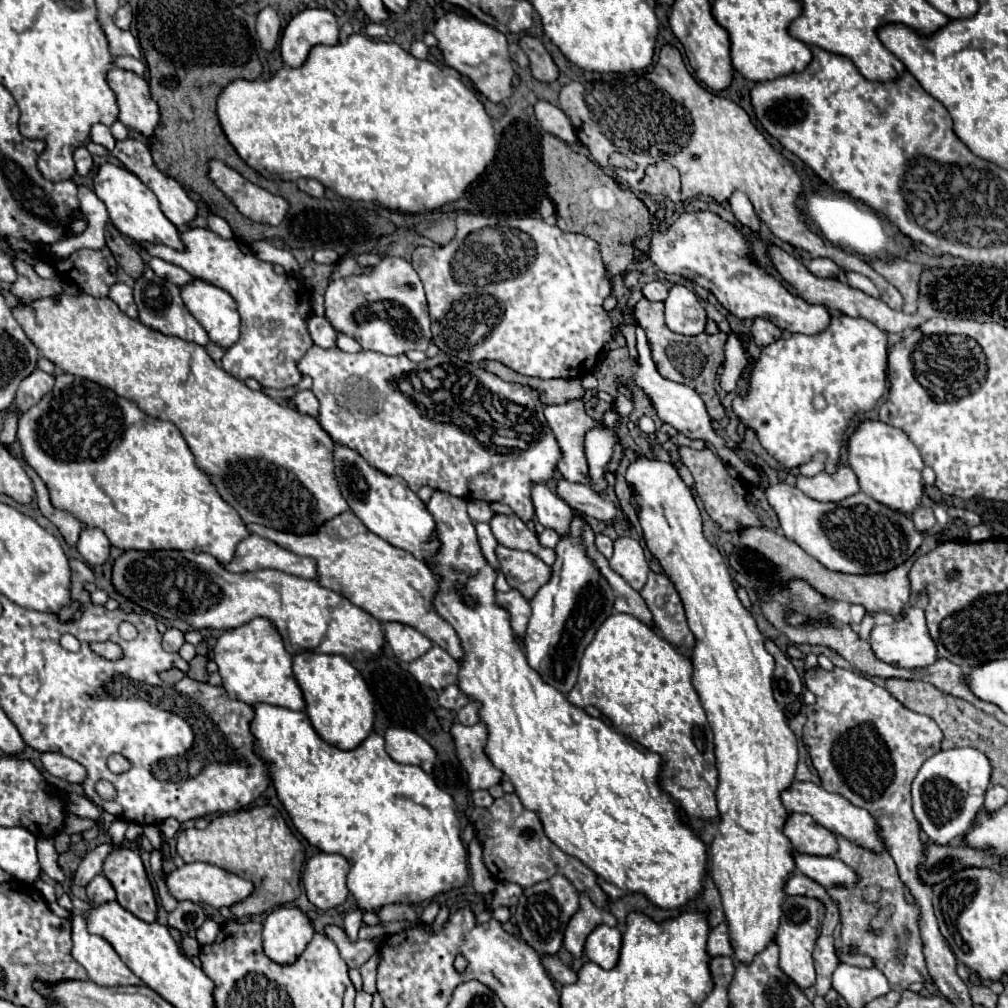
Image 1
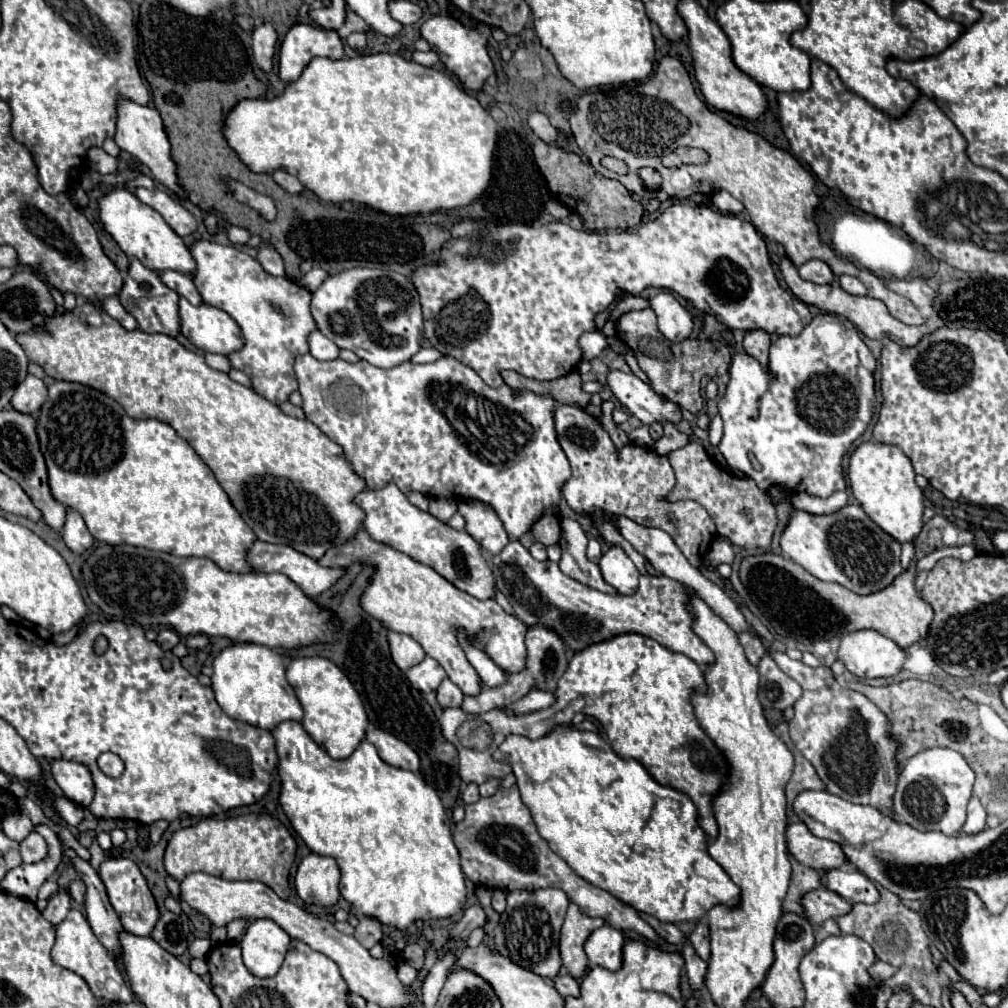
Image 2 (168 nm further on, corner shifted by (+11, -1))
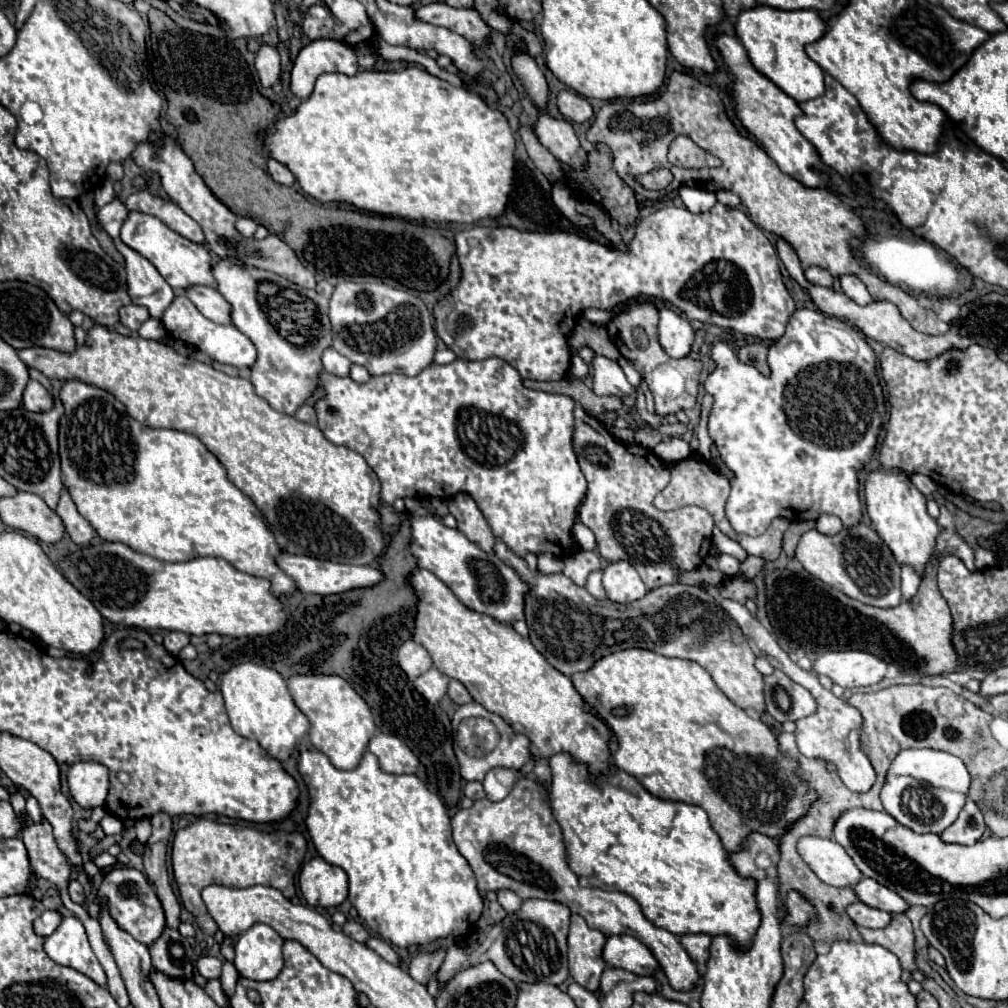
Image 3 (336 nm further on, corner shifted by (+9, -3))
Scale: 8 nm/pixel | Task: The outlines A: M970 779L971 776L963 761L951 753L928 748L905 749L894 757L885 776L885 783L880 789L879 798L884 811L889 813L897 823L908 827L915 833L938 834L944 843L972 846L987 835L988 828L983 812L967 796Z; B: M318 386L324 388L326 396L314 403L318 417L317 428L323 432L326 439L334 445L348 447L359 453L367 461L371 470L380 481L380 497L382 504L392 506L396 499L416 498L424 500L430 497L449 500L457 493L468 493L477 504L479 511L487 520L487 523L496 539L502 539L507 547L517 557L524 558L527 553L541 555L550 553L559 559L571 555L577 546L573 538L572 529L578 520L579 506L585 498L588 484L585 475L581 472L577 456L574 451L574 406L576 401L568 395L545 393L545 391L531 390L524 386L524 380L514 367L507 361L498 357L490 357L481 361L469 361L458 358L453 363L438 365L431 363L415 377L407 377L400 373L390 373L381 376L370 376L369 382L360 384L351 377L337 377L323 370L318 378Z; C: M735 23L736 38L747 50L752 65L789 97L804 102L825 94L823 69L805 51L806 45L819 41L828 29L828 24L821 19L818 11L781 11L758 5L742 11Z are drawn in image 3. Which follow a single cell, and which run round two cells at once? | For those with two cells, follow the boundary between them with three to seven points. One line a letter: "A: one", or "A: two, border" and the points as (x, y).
A: two, border (967, 797), (954, 821), (938, 834)
B: one
C: one

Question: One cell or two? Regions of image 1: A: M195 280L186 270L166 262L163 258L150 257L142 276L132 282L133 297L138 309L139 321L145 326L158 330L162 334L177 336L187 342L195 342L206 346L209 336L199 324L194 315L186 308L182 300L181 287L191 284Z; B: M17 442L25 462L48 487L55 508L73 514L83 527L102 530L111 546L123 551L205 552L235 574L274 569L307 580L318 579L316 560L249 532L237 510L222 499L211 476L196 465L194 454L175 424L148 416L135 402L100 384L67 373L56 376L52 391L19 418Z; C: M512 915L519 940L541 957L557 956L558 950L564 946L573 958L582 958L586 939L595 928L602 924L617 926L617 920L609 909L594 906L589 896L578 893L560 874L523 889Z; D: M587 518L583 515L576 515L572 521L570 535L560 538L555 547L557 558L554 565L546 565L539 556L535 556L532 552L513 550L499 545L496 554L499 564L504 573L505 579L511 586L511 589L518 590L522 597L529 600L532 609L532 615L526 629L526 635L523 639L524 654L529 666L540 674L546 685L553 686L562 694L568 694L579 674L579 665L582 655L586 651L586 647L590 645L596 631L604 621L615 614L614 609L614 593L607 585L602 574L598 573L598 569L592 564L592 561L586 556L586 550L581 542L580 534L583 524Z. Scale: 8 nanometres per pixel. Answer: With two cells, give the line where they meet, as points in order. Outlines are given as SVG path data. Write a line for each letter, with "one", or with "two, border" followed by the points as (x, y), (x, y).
A: two, border (147, 266), (161, 277), (180, 287)
B: two, border (250, 535), (237, 545), (233, 558), (224, 564)
C: two, border (579, 893), (578, 909), (567, 921), (563, 931), (563, 945)
D: two, border (551, 565), (550, 578), (529, 601)

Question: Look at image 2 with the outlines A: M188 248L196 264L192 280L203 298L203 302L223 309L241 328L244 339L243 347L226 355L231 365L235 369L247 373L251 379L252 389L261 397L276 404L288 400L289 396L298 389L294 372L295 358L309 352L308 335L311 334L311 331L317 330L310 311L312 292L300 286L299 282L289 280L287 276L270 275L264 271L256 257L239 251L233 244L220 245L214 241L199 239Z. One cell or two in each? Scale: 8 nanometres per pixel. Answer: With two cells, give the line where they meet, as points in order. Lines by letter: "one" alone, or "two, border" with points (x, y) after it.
A: one

